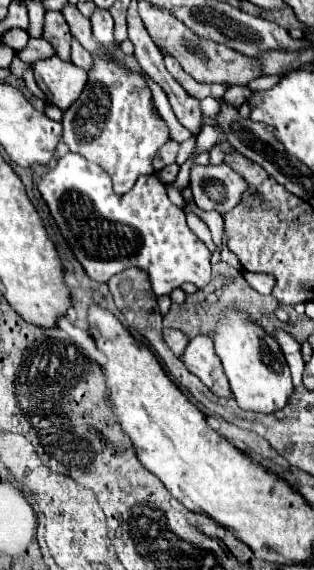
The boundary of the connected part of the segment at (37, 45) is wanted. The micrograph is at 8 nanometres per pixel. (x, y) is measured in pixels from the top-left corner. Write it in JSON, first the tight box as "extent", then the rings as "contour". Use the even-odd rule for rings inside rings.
{"extent":[16,38,54,64],"contour":[[[30,38],[28,40],[28,44],[26,44],[26,48],[22,48],[22,50],[16,50],[16,56],[22,60],[22,62],[26,62],[26,64],[34,64],[36,60],[40,60],[40,58],[50,58],[50,56],[54,56],[54,48],[52,48],[52,44],[48,44],[48,40],[44,40],[44,38]]]}

